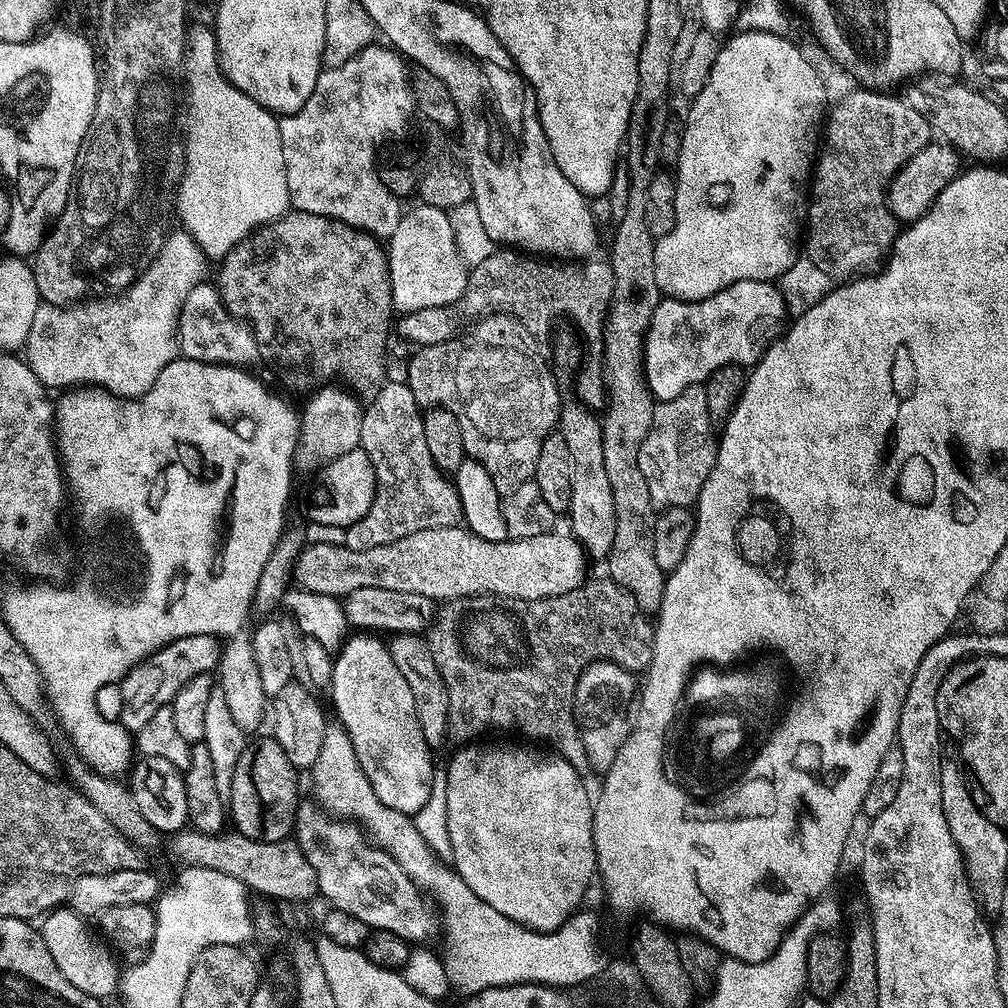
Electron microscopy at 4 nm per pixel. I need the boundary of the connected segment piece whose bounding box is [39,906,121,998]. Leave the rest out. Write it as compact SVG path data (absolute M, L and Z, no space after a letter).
M53 907L43 917L44 928L39 929L40 937L46 942L46 950L50 950L50 958L54 958L54 966L58 966L58 970L62 970L67 980L78 986L82 994L97 998L105 998L111 992L113 995L117 991L121 974L121 969L116 968L117 957L113 949L107 943L101 942L93 929L93 933L88 929L89 921L85 917L73 912L71 907L60 907Z

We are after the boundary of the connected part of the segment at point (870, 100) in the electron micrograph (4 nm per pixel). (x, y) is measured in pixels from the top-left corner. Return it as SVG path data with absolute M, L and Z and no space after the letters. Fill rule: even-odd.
M856 88L846 93L833 108L831 105L822 128L822 147L814 160L814 175L806 200L807 260L840 282L879 269L898 235L897 221L890 215L886 203L886 182L891 181L906 161L918 154L918 150L925 148L933 136L932 125L904 98L895 100L892 96L871 92L868 88Z

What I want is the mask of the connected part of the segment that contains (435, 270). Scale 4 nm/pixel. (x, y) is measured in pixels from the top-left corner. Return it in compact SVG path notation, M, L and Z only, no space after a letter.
M433 204L417 205L401 215L398 230L386 240L392 307L400 314L452 304L468 285L470 268L458 250L456 231L450 226L448 212Z

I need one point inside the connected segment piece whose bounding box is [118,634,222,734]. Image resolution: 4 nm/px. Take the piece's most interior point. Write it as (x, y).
(152, 684)

